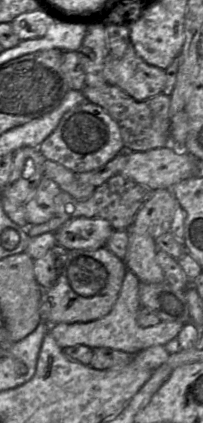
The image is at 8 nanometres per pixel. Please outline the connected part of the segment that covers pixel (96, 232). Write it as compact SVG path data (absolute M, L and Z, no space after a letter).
M76 217L63 224L56 232L57 244L70 250L95 250L106 247L114 232L106 219Z

